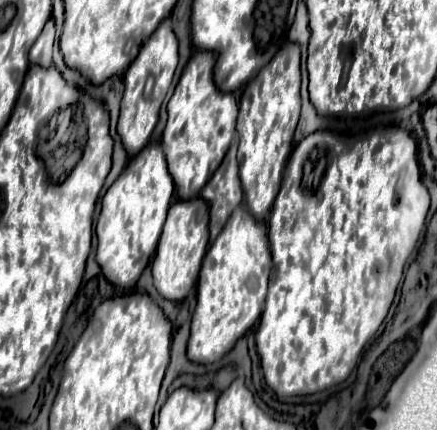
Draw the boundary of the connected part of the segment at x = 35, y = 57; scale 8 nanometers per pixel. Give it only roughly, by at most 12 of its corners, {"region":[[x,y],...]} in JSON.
{"region":[[47,22],[29,52],[31,64],[51,66],[55,24]]}

